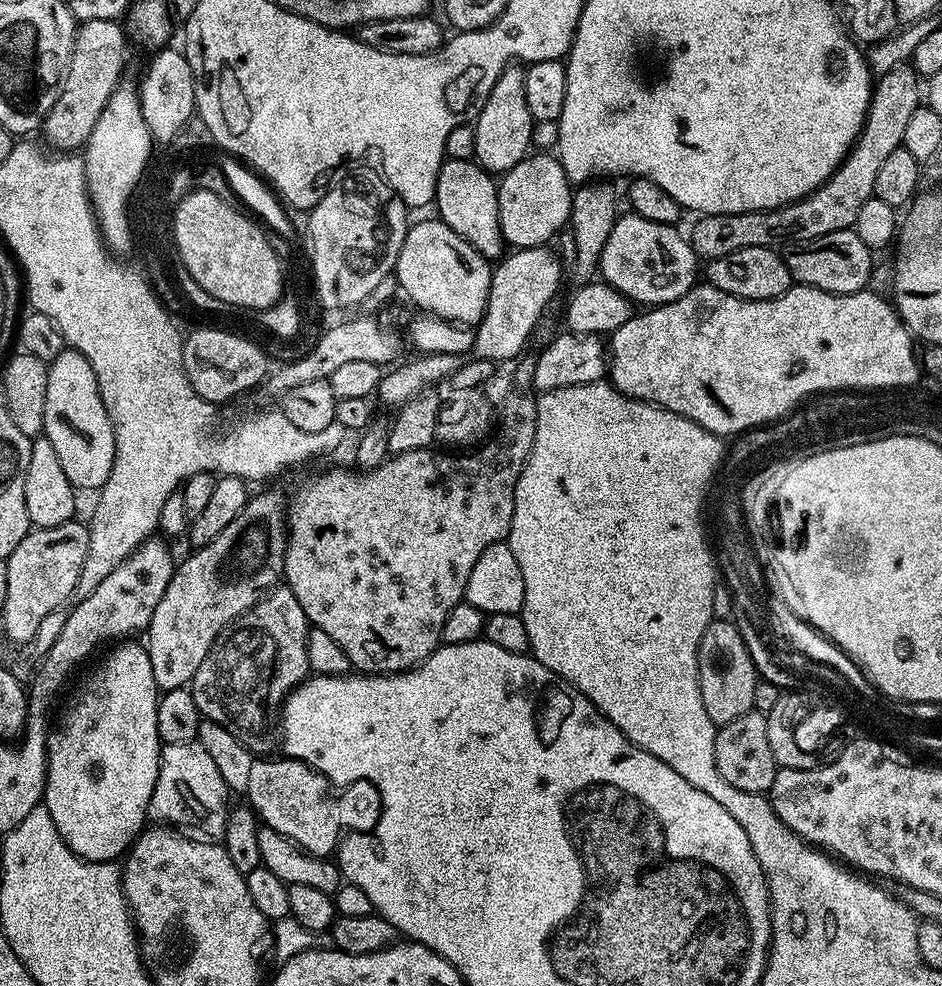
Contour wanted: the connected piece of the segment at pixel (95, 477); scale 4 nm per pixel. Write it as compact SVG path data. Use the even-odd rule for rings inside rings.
M63 350L48 364L46 422L42 435L50 442L50 446L54 446L58 462L62 462L62 470L66 473L66 478L70 478L73 488L99 490L110 478L110 470L116 457L114 430L106 406L102 402L102 394L98 390L98 378L94 366L90 366L90 362L81 352Z

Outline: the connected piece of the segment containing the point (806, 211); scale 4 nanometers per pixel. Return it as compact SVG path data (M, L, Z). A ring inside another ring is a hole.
M911 63L894 66L880 76L872 89L870 106L862 130L840 165L830 174L822 186L810 195L781 208L767 212L709 212L701 215L692 228L690 243L701 261L722 258L734 250L746 250L750 246L779 249L780 244L791 246L801 240L822 238L822 234L834 234L834 230L846 230L855 225L862 206L873 199L874 181L886 157L904 143L906 126L914 110L922 107L922 78Z

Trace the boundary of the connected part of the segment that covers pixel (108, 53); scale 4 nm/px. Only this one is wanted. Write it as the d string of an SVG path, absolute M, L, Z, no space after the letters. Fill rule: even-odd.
M85 20L77 27L60 93L42 125L43 139L53 149L80 150L87 145L106 102L110 102L110 94L114 94L116 85L121 83L128 44L125 29L115 20Z

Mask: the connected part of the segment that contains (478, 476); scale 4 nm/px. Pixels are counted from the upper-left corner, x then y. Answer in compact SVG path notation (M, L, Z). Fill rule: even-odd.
M517 387L509 394L498 427L491 433L492 441L477 452L468 452L465 456L451 456L453 453L448 450L436 452L435 447L419 448L393 455L383 464L368 471L347 472L344 468L336 468L333 472L324 472L321 476L314 477L305 488L297 490L293 500L291 498L286 508L287 544L283 579L286 581L286 587L294 594L294 598L298 598L298 606L302 606L309 625L326 630L326 634L330 634L330 638L334 638L334 642L338 642L338 646L346 650L346 658L350 658L353 669L364 674L410 672L427 656L431 656L433 650L442 643L440 639L442 622L446 622L450 610L454 610L454 606L458 606L464 599L466 582L470 578L470 570L474 570L474 562L482 558L482 550L486 550L486 546L507 541L508 528L512 524L514 514L518 478L524 467L528 465L528 456L532 453L536 431L542 419L542 404L540 408L539 402L536 401L537 393L531 387L528 388Z

